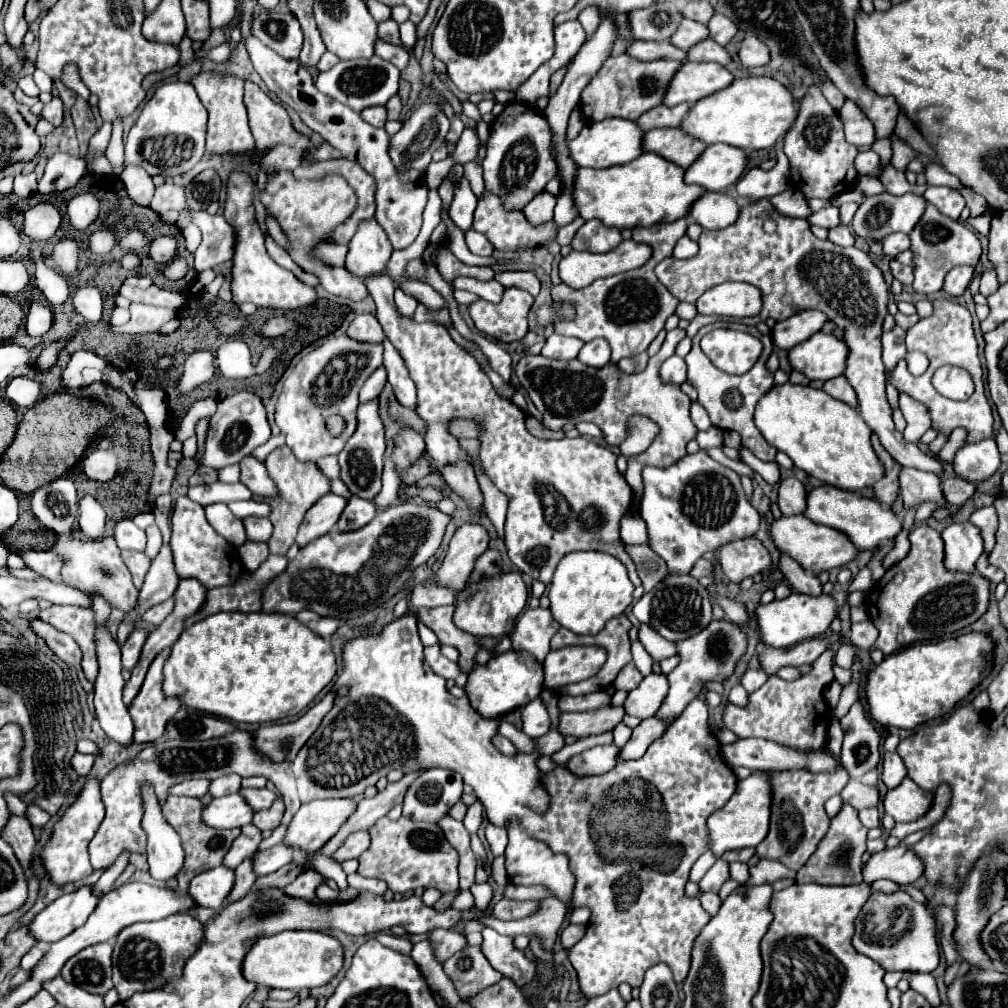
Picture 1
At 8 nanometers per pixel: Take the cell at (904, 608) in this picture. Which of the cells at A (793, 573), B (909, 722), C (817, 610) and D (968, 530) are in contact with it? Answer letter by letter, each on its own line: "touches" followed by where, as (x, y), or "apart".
A: apart
B: touches (907, 646)
C: apart
D: touches (943, 560)

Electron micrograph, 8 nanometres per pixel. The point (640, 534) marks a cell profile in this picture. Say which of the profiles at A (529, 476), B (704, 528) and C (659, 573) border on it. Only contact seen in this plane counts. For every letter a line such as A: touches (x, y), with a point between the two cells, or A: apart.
A: touches (620, 523)
B: touches (645, 525)
C: touches (637, 544)

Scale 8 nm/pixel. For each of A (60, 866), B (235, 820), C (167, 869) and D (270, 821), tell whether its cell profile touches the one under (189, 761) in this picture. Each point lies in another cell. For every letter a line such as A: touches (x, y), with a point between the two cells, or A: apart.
A: touches (98, 826)
B: apart
C: touches (142, 809)
D: touches (284, 811)

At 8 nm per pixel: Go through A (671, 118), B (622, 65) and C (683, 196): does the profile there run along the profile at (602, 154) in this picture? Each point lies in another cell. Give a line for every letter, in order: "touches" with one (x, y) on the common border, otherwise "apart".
A: touches (639, 126)
B: touches (613, 116)
C: touches (612, 165)

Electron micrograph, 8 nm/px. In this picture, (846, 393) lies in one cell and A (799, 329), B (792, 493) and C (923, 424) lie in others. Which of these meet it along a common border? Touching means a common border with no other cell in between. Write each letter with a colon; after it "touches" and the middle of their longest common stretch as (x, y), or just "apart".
A: apart
B: apart
C: apart

